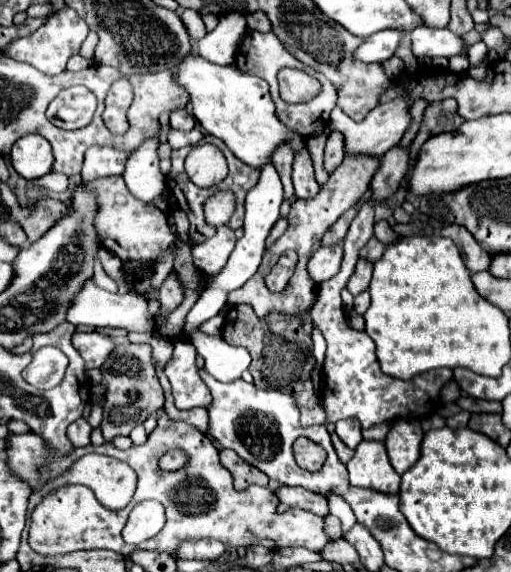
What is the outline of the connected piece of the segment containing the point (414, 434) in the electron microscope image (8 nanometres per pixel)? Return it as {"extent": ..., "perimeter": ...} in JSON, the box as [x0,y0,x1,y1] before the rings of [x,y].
{"extent":[385,420,423,474],"perimeter":[[[397,420],[391,426],[385,438],[385,448],[389,454],[391,466],[395,468],[397,474],[407,472],[419,460],[421,440],[423,440],[423,428],[419,422]]]}

